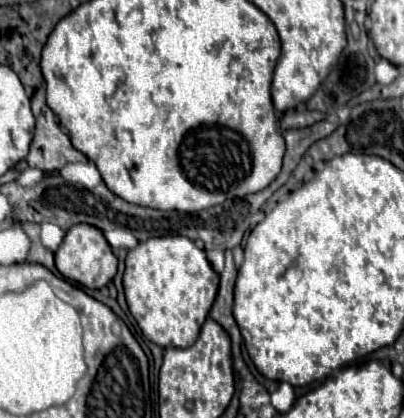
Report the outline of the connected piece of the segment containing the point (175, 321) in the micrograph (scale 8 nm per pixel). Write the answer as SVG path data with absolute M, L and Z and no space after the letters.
M153 237L129 249L123 273L125 299L143 335L155 345L191 347L215 301L219 275L209 265L205 251L187 237Z

